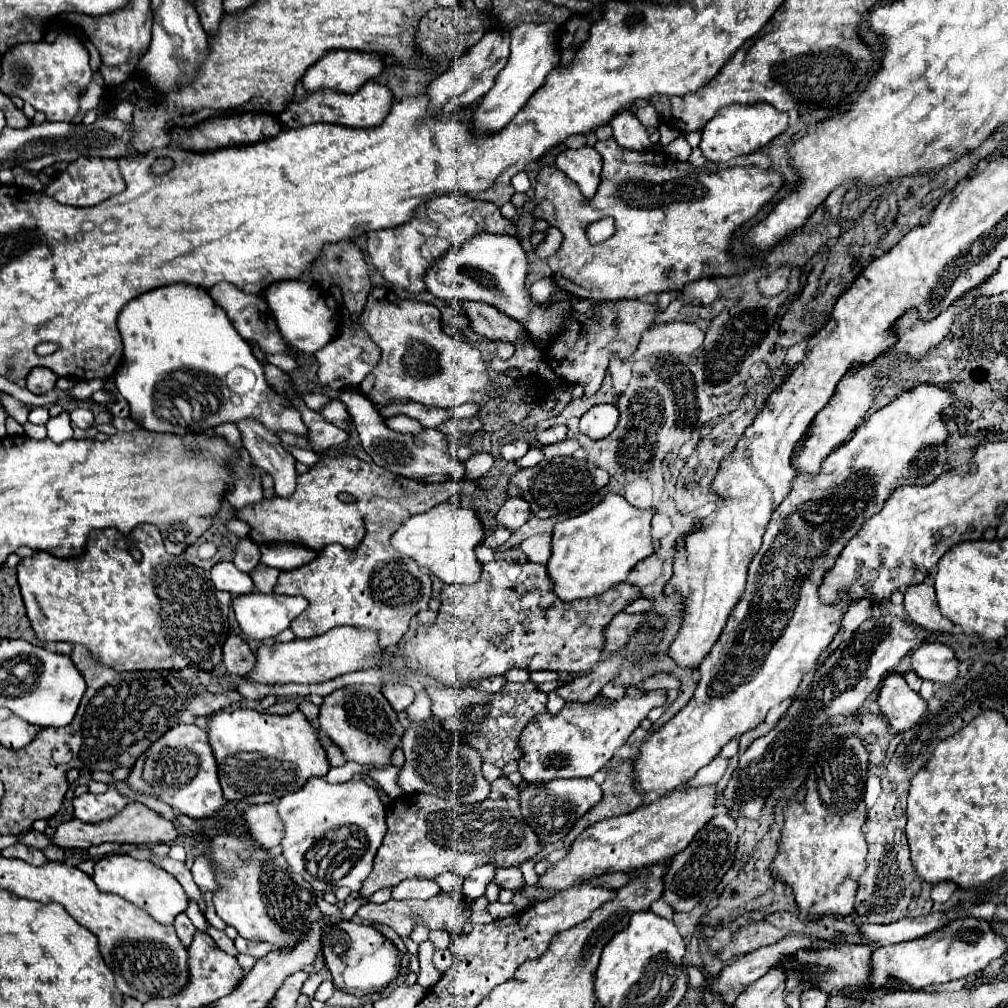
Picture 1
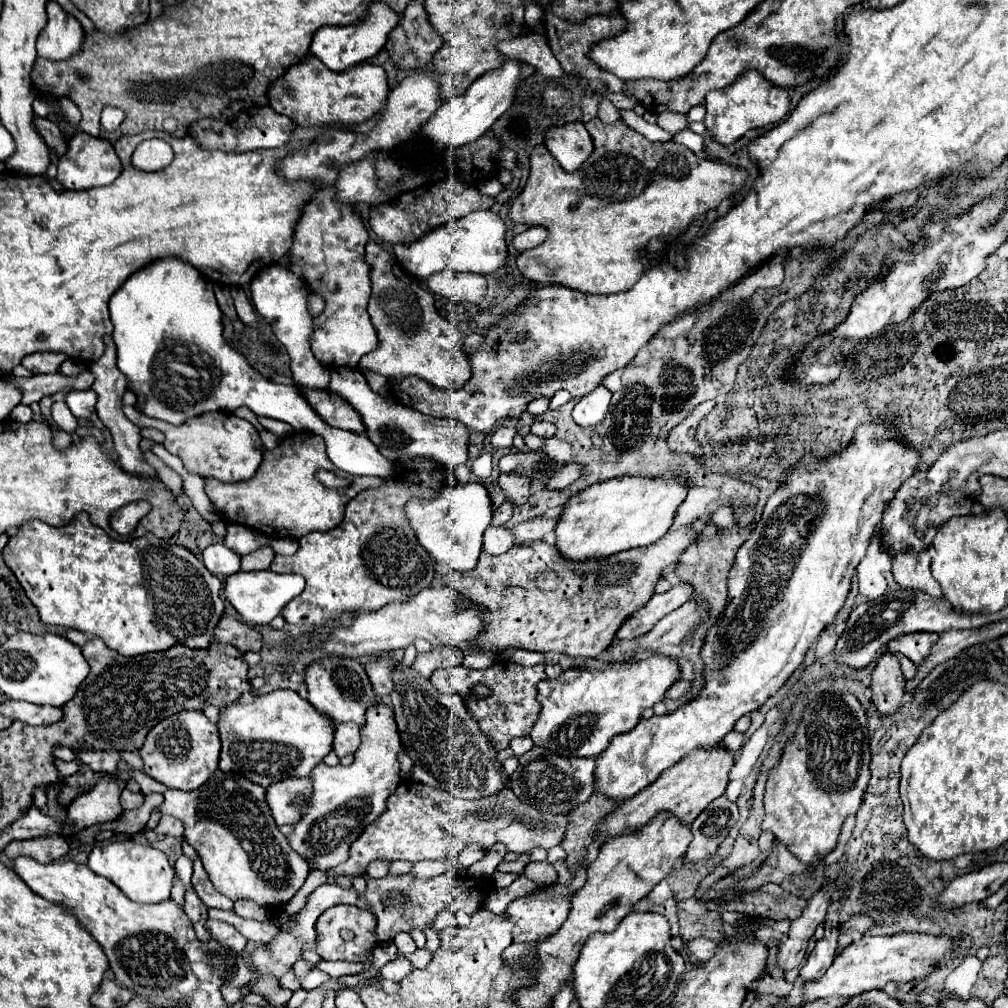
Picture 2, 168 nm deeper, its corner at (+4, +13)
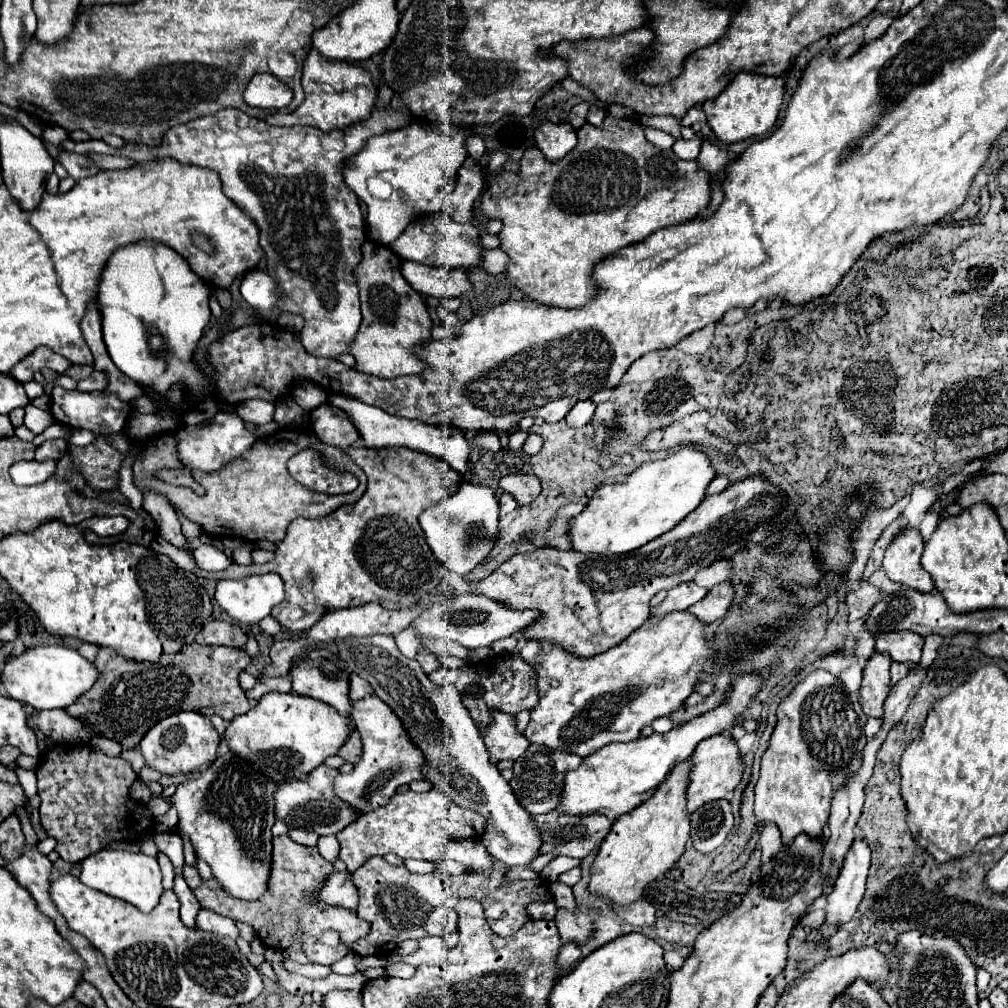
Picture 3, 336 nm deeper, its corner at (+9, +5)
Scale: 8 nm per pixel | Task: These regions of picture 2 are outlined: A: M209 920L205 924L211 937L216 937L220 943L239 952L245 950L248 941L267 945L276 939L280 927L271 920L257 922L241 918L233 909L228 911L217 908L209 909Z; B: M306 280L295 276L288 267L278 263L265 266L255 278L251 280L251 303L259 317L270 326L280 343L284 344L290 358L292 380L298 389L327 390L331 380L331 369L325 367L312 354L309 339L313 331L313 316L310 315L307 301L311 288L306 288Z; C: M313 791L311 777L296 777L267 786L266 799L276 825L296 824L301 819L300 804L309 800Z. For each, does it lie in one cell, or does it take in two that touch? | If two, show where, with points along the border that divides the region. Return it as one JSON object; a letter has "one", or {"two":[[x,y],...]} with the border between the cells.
{"A":{"two":[[209,919],[217,918],[230,923],[249,940]]},"B":"one","C":"one"}

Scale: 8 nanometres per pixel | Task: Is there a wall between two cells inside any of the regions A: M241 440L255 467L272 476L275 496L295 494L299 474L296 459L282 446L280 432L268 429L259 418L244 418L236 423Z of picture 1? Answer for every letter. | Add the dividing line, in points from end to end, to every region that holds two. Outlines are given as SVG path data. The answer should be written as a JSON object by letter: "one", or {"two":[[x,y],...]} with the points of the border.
{"A":"one"}

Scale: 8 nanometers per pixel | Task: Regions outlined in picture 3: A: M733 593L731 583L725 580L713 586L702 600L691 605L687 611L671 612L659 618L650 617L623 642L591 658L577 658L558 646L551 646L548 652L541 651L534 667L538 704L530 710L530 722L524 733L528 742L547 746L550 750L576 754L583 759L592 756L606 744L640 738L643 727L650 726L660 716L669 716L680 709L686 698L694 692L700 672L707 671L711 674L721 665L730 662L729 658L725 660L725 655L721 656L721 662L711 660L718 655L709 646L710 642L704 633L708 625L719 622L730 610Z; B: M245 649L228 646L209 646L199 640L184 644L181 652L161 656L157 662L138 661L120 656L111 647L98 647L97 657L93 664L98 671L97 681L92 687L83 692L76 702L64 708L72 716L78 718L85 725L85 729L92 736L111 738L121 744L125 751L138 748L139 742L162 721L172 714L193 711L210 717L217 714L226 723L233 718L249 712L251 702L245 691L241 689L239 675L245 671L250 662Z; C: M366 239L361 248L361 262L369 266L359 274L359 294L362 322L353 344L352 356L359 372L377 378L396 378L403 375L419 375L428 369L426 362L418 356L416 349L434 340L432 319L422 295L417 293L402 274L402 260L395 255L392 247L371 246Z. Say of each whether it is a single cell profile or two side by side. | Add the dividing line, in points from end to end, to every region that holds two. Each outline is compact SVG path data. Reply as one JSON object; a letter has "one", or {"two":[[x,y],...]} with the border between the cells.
{"A":{"two":[[685,611],[692,613],[702,623],[707,625]]},"B":"one","C":"one"}

